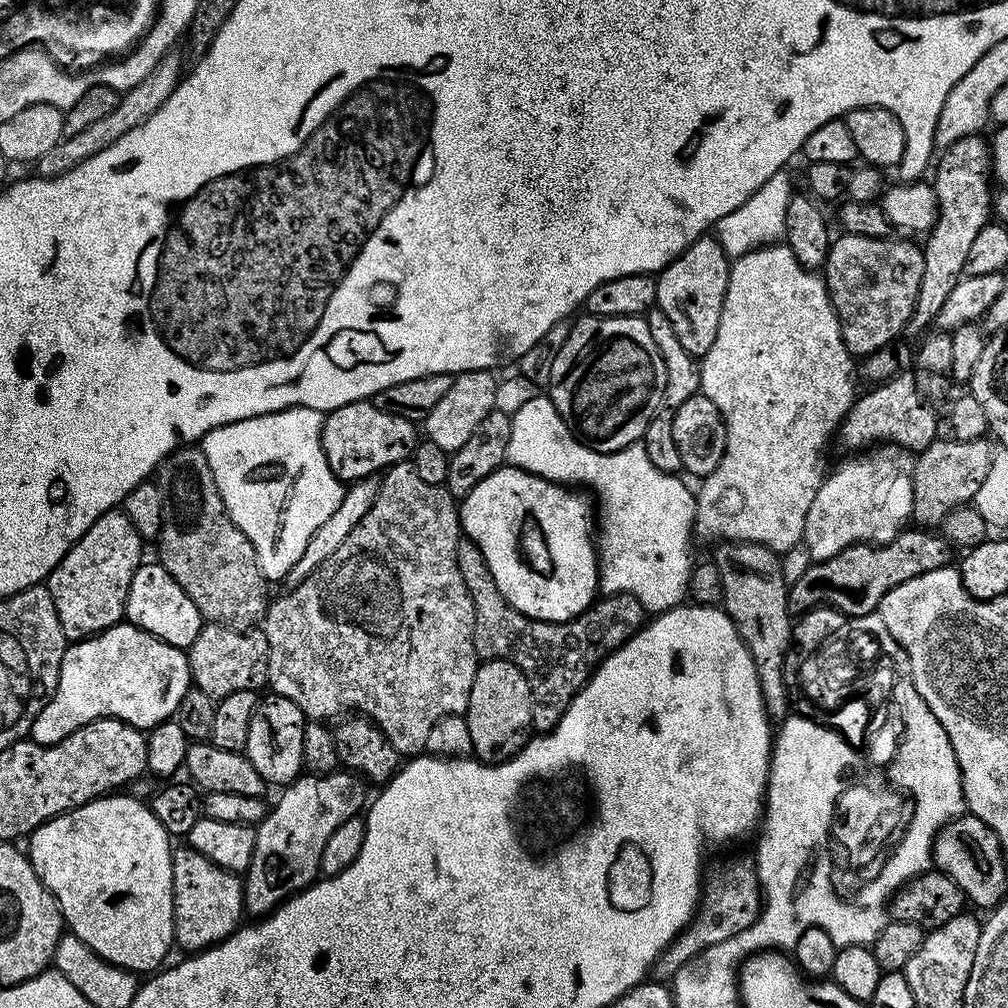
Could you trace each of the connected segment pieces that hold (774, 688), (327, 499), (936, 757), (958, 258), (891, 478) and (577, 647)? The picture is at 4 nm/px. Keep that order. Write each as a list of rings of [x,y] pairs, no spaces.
[[[720,542],[715,545],[716,556],[714,563],[718,566],[718,574],[722,574],[722,594],[724,595],[722,607],[728,613],[728,617],[734,622],[734,626],[738,630],[738,634],[744,639],[744,644],[748,648],[748,652],[752,656],[752,661],[756,667],[758,674],[758,682],[760,683],[760,693],[764,699],[764,708],[767,710],[769,717],[773,721],[780,722],[789,715],[788,709],[788,684],[784,681],[784,655],[788,652],[788,646],[793,643],[793,617],[788,617],[790,613],[790,585],[782,578],[782,566],[780,565],[780,556],[777,553],[771,552],[766,546],[761,544],[741,544],[739,542]]]
[[[284,408],[281,412],[271,412],[265,416],[255,416],[249,420],[239,420],[221,428],[212,428],[203,438],[202,451],[206,462],[210,466],[210,474],[214,474],[214,482],[218,486],[218,494],[222,498],[222,502],[228,511],[228,517],[234,522],[234,526],[238,526],[238,530],[242,530],[242,534],[246,534],[246,538],[250,538],[265,581],[273,582],[272,580],[278,580],[280,582],[285,579],[290,568],[302,558],[302,554],[305,553],[307,543],[310,542],[311,536],[338,510],[343,500],[346,489],[345,485],[330,470],[330,466],[326,462],[326,454],[322,450],[320,435],[322,434],[324,417],[325,413],[315,412],[313,408]]]
[[[913,684],[908,688],[903,738],[903,747],[900,750],[902,772],[898,778],[901,783],[908,781],[909,789],[916,795],[917,809],[911,831],[906,833],[906,850],[900,855],[894,874],[890,874],[890,883],[900,888],[907,880],[913,880],[933,867],[932,841],[945,824],[950,823],[955,817],[965,815],[966,812],[964,787],[960,781],[960,767],[954,750],[950,746],[950,738],[942,730],[942,722],[938,722],[938,718],[934,718],[926,702],[922,702]]]
[[[979,135],[958,138],[951,146],[943,149],[944,156],[935,165],[936,206],[938,215],[936,224],[931,232],[927,233],[928,245],[923,245],[924,269],[922,270],[922,286],[918,286],[916,311],[908,319],[907,335],[919,337],[927,324],[931,325],[936,319],[938,310],[942,310],[950,290],[965,275],[968,267],[970,246],[974,237],[982,226],[990,223],[993,215],[992,198],[994,188],[988,185],[990,180],[990,148],[987,143],[980,141]]]
[[[873,446],[861,451],[853,460],[840,464],[836,469],[825,475],[820,484],[818,494],[814,494],[814,502],[810,502],[810,514],[806,514],[804,539],[802,541],[808,549],[813,561],[819,562],[826,558],[834,558],[851,544],[889,544],[902,532],[913,515],[912,503],[912,470],[913,453],[906,448],[895,446]]]
[[[472,540],[458,542],[458,571],[474,602],[476,629],[474,650],[481,661],[509,660],[528,677],[532,691],[532,728],[537,733],[549,732],[562,718],[568,703],[588,683],[590,673],[610,652],[627,645],[646,623],[646,609],[635,596],[604,596],[597,599],[575,620],[565,624],[549,624],[547,620],[529,620],[527,616],[504,601],[486,562],[482,550]]]

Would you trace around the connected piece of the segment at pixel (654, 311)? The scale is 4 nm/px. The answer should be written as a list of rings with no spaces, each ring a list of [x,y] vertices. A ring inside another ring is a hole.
[[[651,308],[646,314],[646,319],[650,326],[650,334],[658,346],[658,354],[662,354],[662,362],[666,366],[666,390],[664,391],[664,402],[654,414],[642,443],[646,454],[650,454],[650,462],[654,462],[659,472],[676,474],[681,471],[681,466],[678,446],[674,446],[672,413],[678,406],[682,406],[682,402],[686,402],[686,398],[700,392],[700,366],[697,357],[691,356],[682,346],[682,342],[678,342],[670,318],[666,318],[666,314],[662,314],[660,308]]]

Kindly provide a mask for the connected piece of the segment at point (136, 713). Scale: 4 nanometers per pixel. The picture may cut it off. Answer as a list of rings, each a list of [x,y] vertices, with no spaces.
[[[121,622],[95,636],[69,643],[62,658],[56,692],[48,705],[37,714],[30,736],[37,744],[56,744],[91,720],[105,718],[124,720],[135,728],[151,730],[163,720],[175,717],[178,702],[182,702],[191,684],[192,672],[188,668],[188,653],[185,649],[170,646],[133,624]]]

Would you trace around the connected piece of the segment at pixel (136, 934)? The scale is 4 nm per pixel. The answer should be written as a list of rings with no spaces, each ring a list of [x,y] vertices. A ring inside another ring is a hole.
[[[124,794],[100,796],[38,825],[30,833],[28,859],[60,907],[69,933],[80,938],[107,964],[135,974],[152,974],[165,963],[176,938],[172,897],[174,844],[143,799],[120,795]]]

